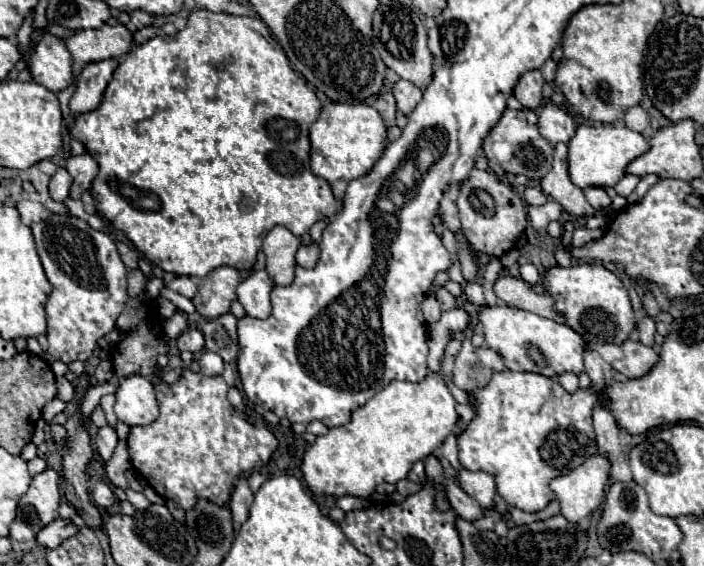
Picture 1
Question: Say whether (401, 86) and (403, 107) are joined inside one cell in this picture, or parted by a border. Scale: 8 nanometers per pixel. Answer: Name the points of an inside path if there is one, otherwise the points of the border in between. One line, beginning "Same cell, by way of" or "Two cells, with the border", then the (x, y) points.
Same cell, by way of (407, 95)

